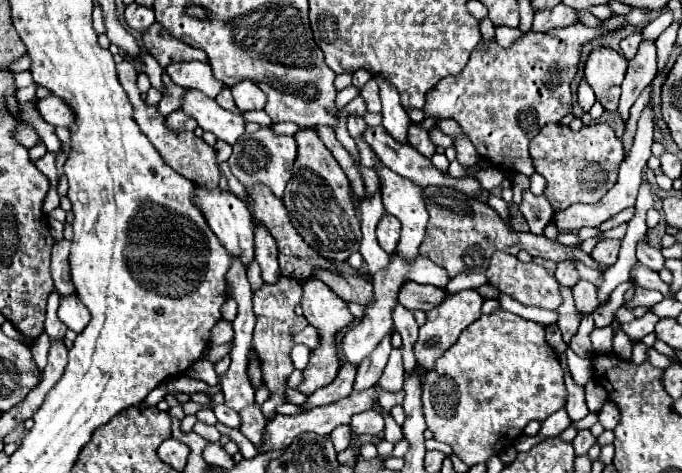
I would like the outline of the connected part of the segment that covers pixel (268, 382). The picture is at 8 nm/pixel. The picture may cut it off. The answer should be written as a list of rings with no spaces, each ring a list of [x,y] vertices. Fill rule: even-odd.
[[[279,278],[279,284],[263,284],[263,288],[259,288],[259,292],[253,294],[253,312],[257,316],[257,324],[255,324],[255,332],[253,332],[253,350],[257,352],[259,360],[261,360],[261,370],[263,370],[263,380],[265,386],[271,390],[271,398],[261,406],[263,416],[267,416],[269,420],[273,420],[277,416],[275,408],[285,404],[283,402],[283,392],[285,392],[285,380],[287,376],[293,372],[291,366],[291,348],[293,348],[293,334],[303,330],[307,326],[307,320],[303,316],[299,316],[295,312],[295,308],[301,302],[301,294],[303,288],[297,280]]]

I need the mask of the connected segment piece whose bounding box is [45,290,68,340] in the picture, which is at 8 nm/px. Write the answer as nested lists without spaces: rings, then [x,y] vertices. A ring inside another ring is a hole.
[[[53,290],[49,296],[49,302],[47,302],[45,332],[54,340],[64,340],[68,328],[57,318],[57,306],[59,306],[59,296],[55,296],[55,290]]]

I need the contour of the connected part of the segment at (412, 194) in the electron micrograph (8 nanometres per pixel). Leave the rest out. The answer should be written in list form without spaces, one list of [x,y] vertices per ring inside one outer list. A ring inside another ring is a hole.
[[[359,148],[359,154],[361,154],[361,160],[363,160],[363,166],[375,166],[379,170],[385,210],[389,214],[393,214],[401,222],[401,240],[399,240],[397,252],[405,260],[413,260],[419,254],[419,244],[421,244],[421,240],[425,236],[425,226],[427,226],[427,220],[429,220],[425,202],[423,202],[423,186],[419,186],[419,184],[415,184],[415,182],[391,172],[387,166],[383,166],[381,160],[377,160],[377,156],[375,156],[375,152],[371,148]]]

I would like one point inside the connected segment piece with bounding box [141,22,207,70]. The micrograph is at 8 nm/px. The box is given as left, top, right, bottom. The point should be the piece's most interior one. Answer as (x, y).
(163, 48)

